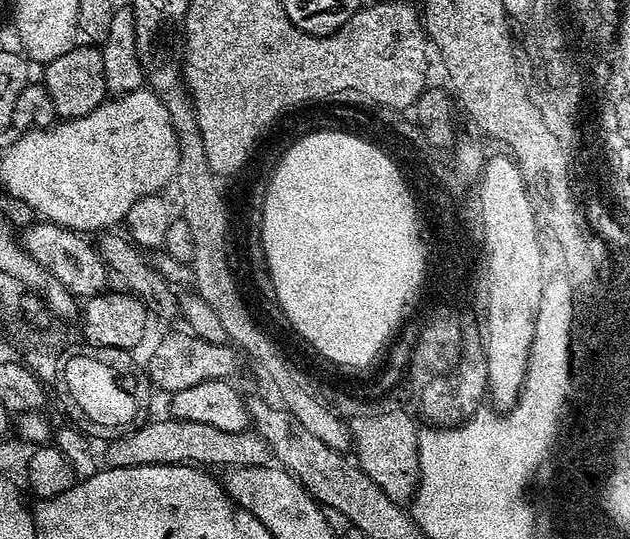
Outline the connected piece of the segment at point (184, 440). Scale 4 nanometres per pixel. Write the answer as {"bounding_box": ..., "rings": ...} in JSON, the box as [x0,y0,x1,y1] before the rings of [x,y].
{"bounding_box":[105,416,271,468],"rings":[[[171,416],[166,419],[153,420],[114,437],[115,440],[105,452],[106,463],[115,467],[192,464],[198,468],[213,468],[209,466],[236,468],[270,465],[271,454],[266,442],[252,429],[243,432],[223,432],[211,424],[179,421]]]}

